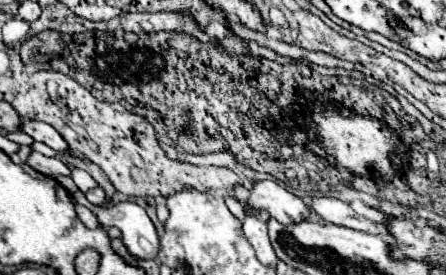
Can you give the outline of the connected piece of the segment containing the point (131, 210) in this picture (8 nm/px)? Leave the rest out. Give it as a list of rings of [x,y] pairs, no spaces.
[[[78,190],[74,195],[78,203],[88,207],[96,213],[104,227],[118,227],[120,239],[128,253],[136,259],[158,259],[160,239],[152,219],[148,217],[146,209],[132,201],[122,201],[108,207],[96,207],[90,203],[85,193]]]

